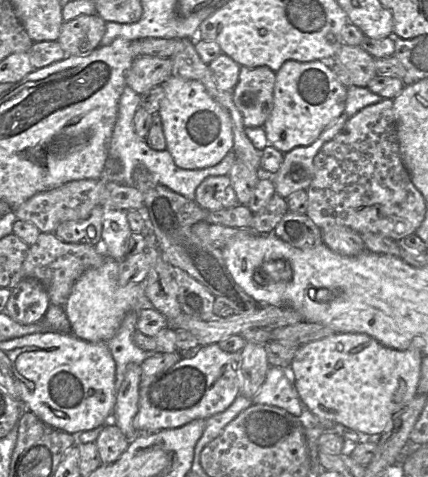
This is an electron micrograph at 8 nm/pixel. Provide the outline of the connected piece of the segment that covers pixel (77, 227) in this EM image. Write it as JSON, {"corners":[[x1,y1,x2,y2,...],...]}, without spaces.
{"corners":[[96,205,86,219,63,222,55,229,54,234,68,243,101,243,102,214,103,207]]}

